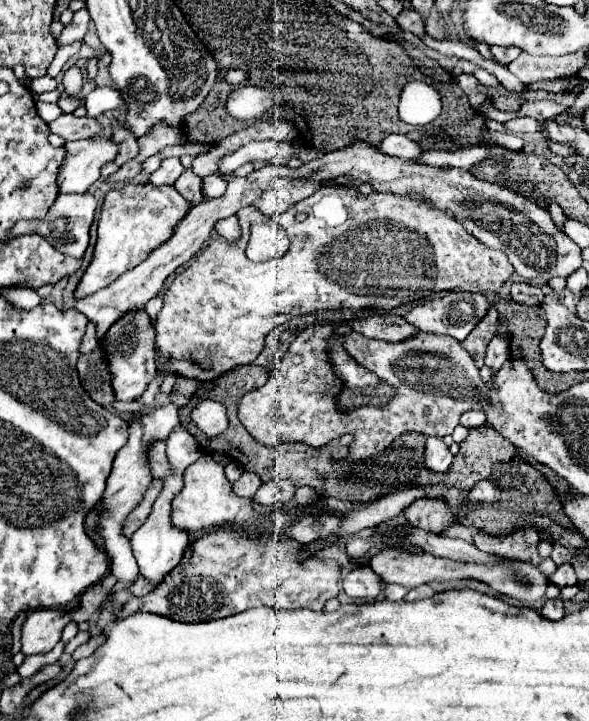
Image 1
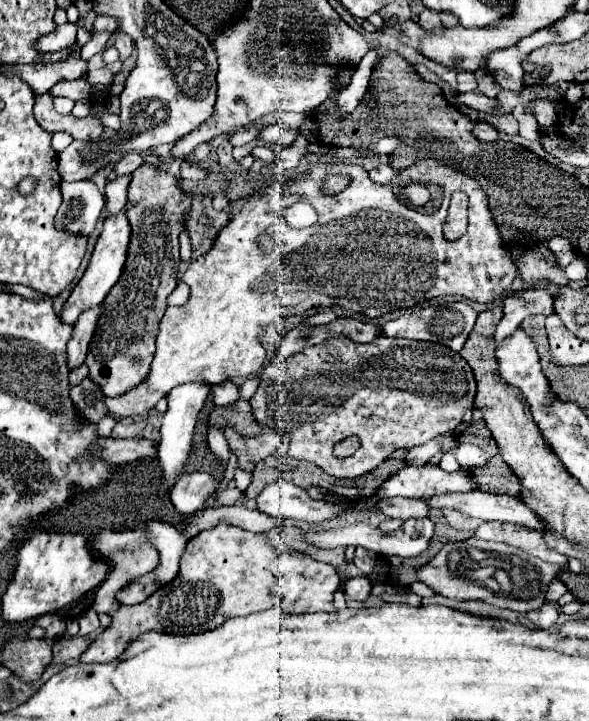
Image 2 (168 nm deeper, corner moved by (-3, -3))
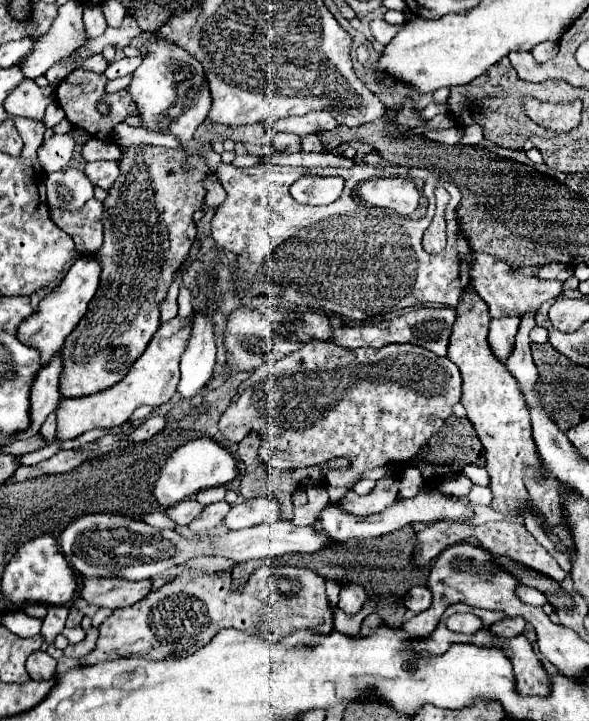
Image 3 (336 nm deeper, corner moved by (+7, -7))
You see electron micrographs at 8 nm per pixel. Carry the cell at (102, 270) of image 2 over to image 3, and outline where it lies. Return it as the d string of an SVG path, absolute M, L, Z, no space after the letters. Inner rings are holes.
M96 253L82 255L70 267L64 281L40 301L38 313L34 313L32 319L22 323L18 339L22 339L22 343L38 347L38 351L42 351L42 365L46 365L50 361L50 357L62 349L64 339L70 335L70 331L78 325L78 321L86 313L86 309L88 309L86 305L90 303L90 299L94 297L94 293L100 285L100 273L102 273L102 263L98 261Z

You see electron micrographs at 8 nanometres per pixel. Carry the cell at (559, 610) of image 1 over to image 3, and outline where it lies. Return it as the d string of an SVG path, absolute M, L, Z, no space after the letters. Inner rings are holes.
M504 617L500 623L492 625L492 633L500 635L500 637L516 637L524 631L526 621L522 617Z

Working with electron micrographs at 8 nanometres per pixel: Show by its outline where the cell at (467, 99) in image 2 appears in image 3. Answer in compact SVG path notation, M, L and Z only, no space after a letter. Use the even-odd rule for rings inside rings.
M430 103L428 107L422 109L422 117L426 117L426 119L432 119L432 117L444 115L444 113L448 113L448 103Z

